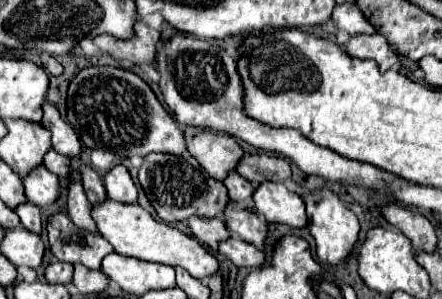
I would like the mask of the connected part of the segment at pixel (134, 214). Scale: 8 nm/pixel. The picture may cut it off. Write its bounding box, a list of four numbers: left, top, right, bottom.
[92,200,218,278]

